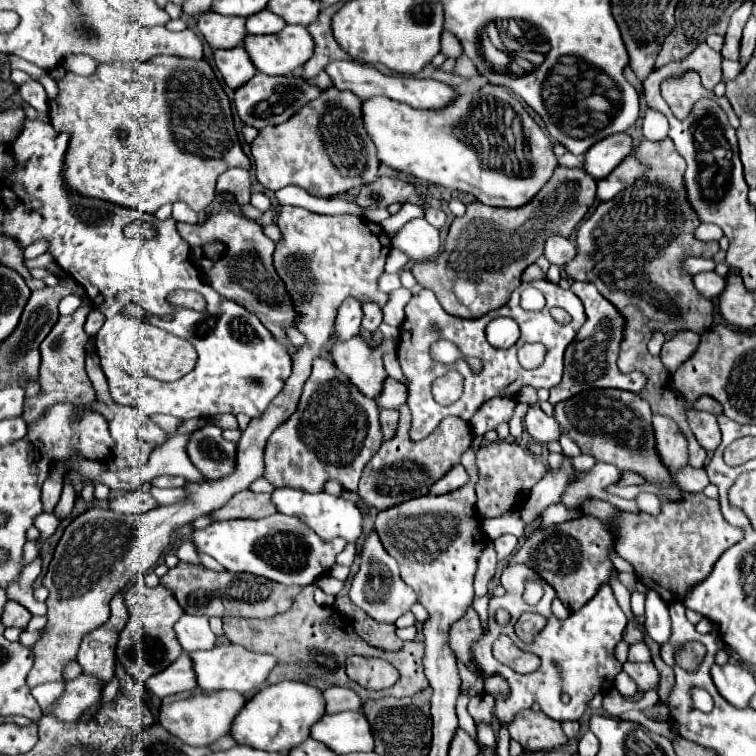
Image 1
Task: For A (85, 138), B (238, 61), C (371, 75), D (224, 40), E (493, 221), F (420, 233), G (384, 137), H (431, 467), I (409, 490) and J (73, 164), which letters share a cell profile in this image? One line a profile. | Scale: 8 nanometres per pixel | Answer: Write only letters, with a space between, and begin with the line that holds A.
A J
B
C
D
E
F
G
H I

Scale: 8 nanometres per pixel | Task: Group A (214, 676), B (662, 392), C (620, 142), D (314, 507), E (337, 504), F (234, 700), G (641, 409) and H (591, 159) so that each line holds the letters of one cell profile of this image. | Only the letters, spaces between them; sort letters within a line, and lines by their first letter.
A
B
C H
D E
F
G

